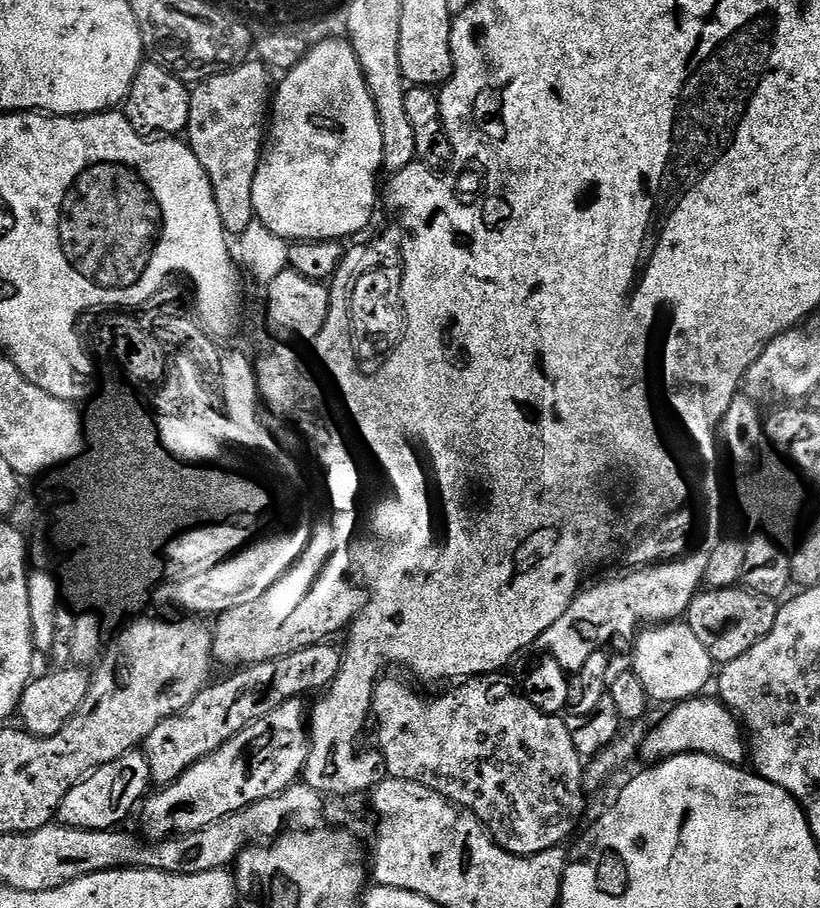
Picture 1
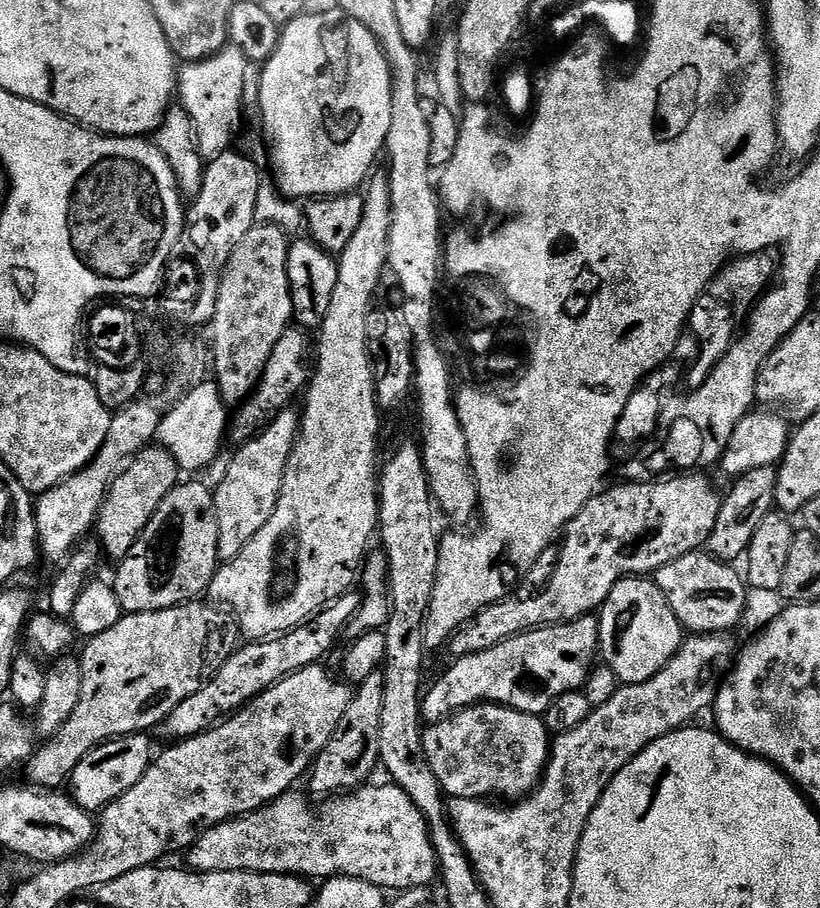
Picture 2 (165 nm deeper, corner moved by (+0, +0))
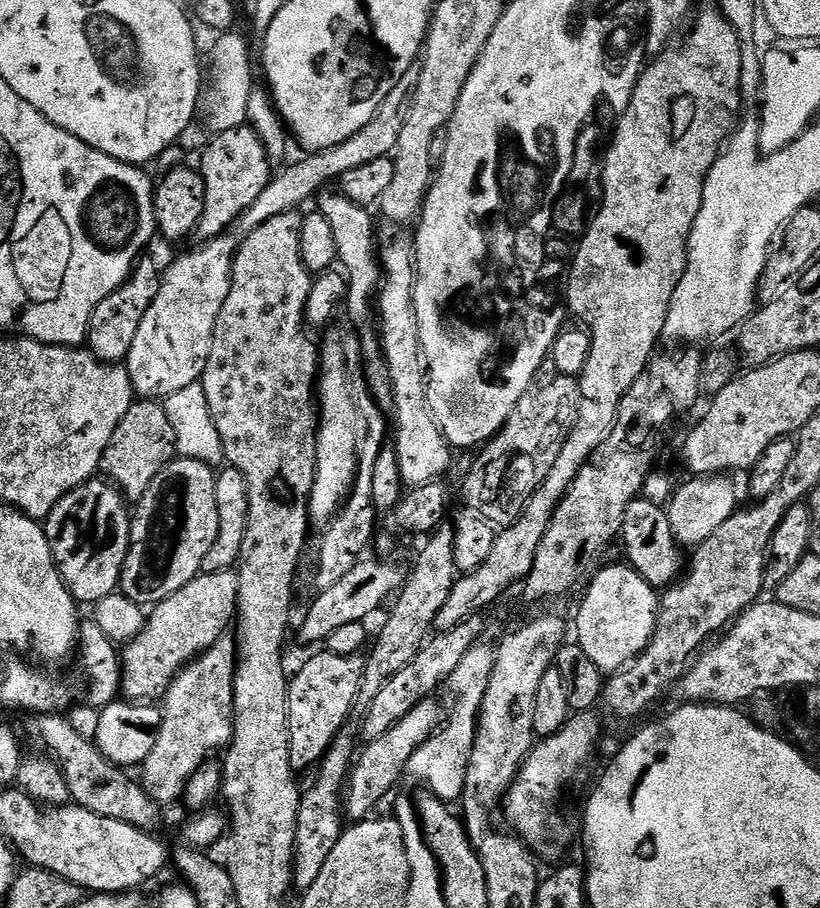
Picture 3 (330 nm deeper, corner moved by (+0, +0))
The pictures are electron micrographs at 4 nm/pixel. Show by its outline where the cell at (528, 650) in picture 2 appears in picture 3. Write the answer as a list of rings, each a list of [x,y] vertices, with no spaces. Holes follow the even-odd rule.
[[[429,698],[418,702],[418,706],[414,706],[414,710],[410,710],[410,714],[398,722],[398,726],[390,726],[382,738],[364,744],[359,749],[342,793],[342,808],[349,821],[359,822],[375,813],[372,811],[375,810],[376,803],[399,782],[400,775],[405,775],[412,755],[436,733],[442,723],[442,715],[440,716],[440,708],[434,701],[435,699]]]

